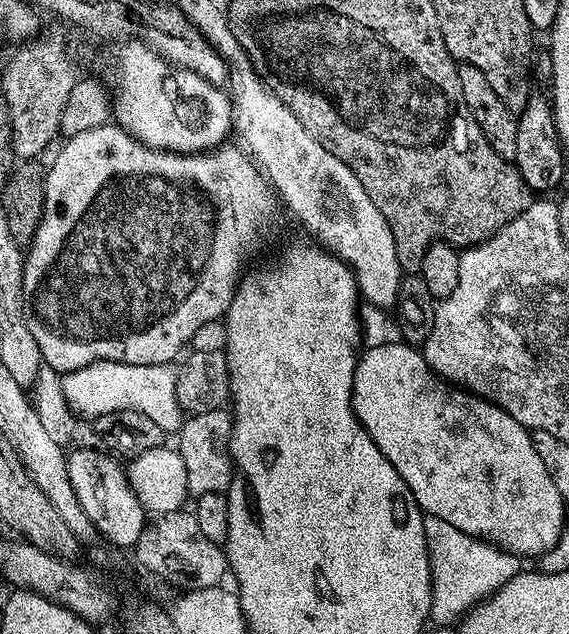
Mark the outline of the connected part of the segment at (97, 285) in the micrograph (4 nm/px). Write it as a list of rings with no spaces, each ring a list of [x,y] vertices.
[[[107,125],[105,127],[97,127],[96,129],[88,129],[88,133],[76,133],[76,137],[66,139],[63,147],[59,149],[58,156],[54,159],[54,164],[48,167],[46,174],[46,200],[44,201],[42,223],[39,224],[35,231],[34,239],[31,240],[28,250],[24,255],[22,265],[22,289],[28,293],[28,322],[32,337],[36,337],[36,345],[40,345],[40,353],[44,360],[45,366],[51,371],[65,373],[67,371],[75,371],[84,365],[92,365],[98,359],[107,359],[108,361],[120,361],[128,365],[160,365],[161,363],[173,364],[174,358],[189,344],[190,338],[196,333],[196,329],[200,329],[200,325],[208,325],[208,321],[213,319],[221,320],[225,316],[226,310],[230,307],[231,301],[234,299],[234,292],[238,289],[240,276],[243,274],[242,262],[245,261],[246,255],[250,255],[254,251],[254,246],[261,241],[262,235],[266,235],[274,227],[274,222],[278,219],[278,207],[280,211],[280,199],[270,180],[262,174],[257,163],[250,158],[249,154],[241,146],[230,147],[231,145],[219,145],[205,153],[179,153],[177,151],[158,151],[154,147],[145,147],[139,139],[134,139],[130,134],[117,125]]]

